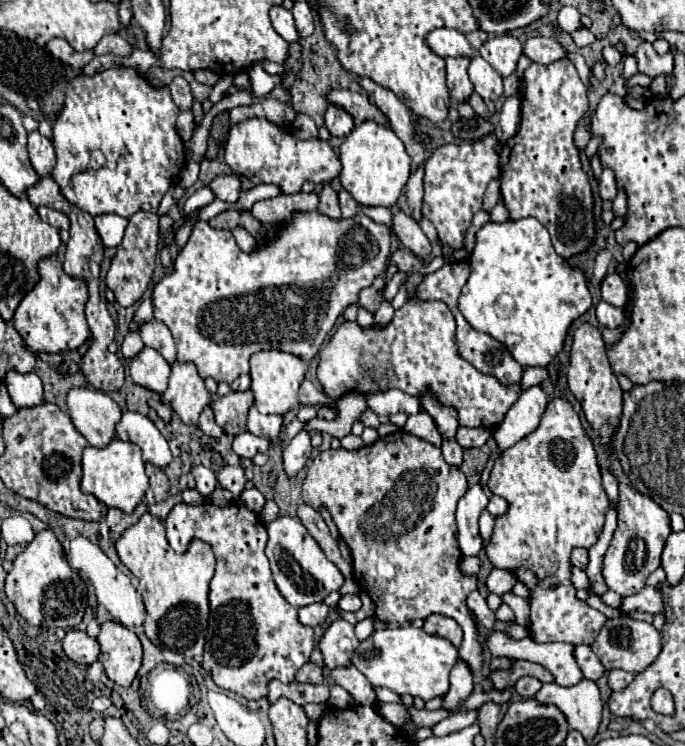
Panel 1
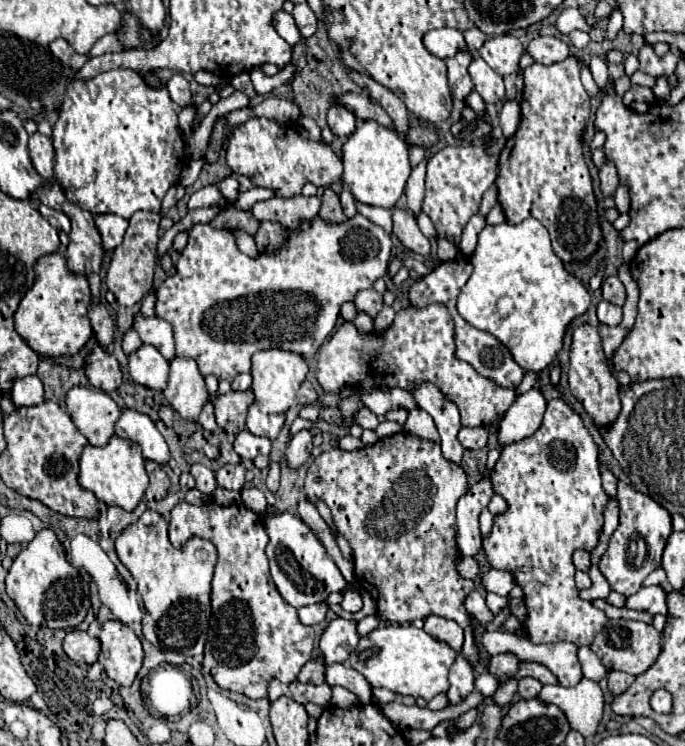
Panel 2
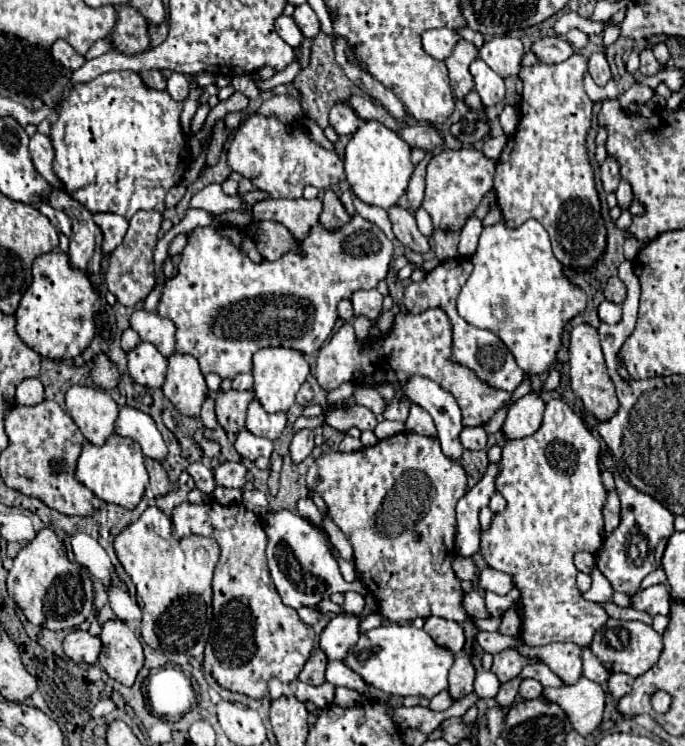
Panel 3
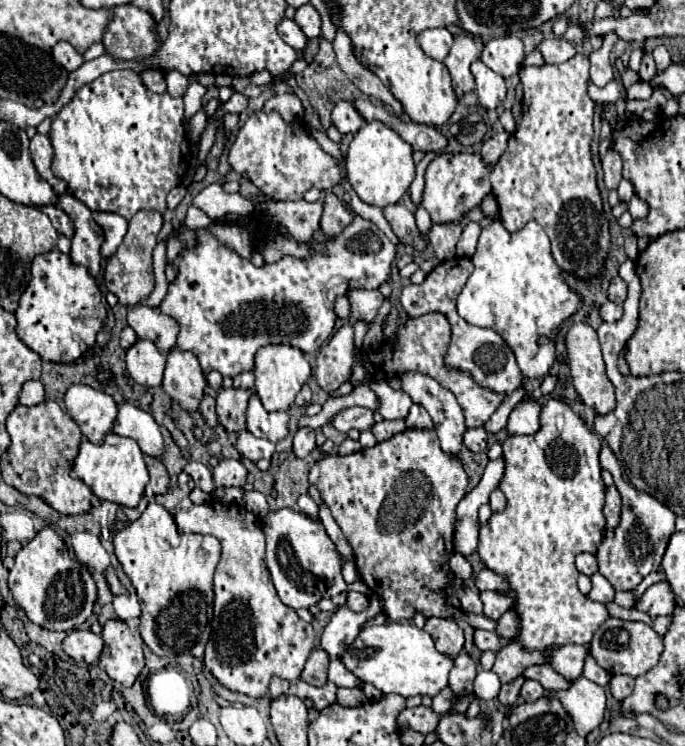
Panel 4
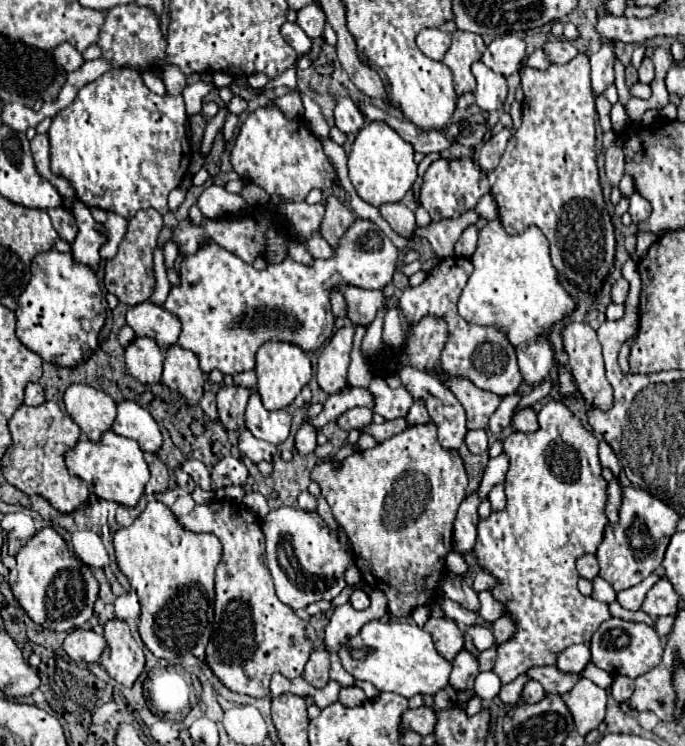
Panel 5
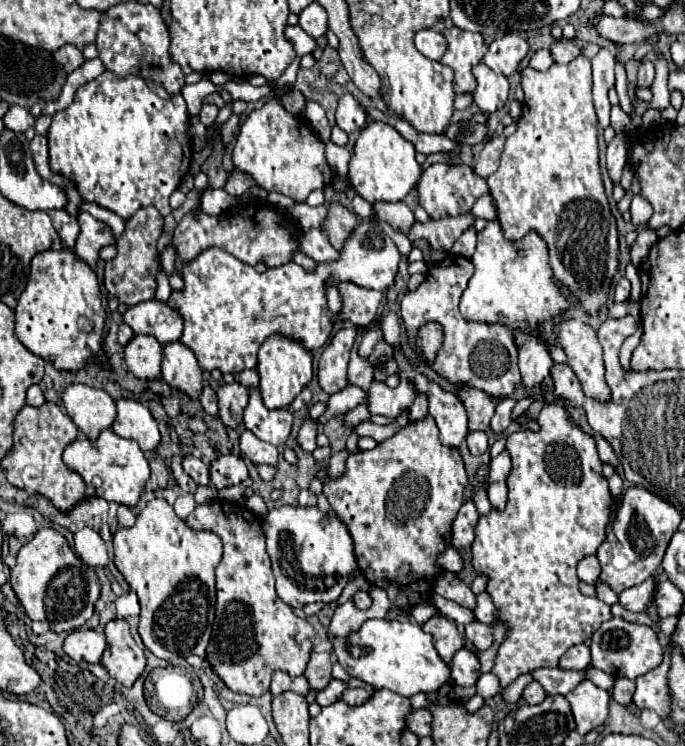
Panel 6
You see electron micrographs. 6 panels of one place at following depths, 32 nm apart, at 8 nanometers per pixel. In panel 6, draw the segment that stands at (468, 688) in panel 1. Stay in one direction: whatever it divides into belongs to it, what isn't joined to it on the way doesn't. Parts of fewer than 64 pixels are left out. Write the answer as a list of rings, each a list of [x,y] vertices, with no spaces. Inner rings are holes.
[[[462,648],[460,652],[456,652],[456,656],[452,660],[450,682],[454,686],[474,686],[478,676],[480,676],[478,656],[474,652],[470,652],[468,648]]]

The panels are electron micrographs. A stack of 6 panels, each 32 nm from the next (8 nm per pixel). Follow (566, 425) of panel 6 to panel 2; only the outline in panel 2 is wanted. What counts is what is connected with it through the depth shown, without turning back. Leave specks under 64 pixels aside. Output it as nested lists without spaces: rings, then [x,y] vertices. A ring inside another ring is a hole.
[[[554,398],[547,403],[544,420],[536,430],[536,438],[520,440],[520,448],[514,448],[514,454],[510,454],[510,464],[496,464],[496,468],[492,470],[492,488],[496,494],[506,498],[508,510],[494,518],[494,528],[490,536],[482,540],[482,548],[490,566],[512,572],[514,580],[526,592],[526,636],[534,644],[564,640],[576,646],[590,646],[590,642],[608,622],[608,618],[602,610],[578,598],[578,588],[574,584],[576,568],[572,564],[572,552],[578,548],[592,550],[598,544],[608,496],[600,480],[598,448],[588,430],[584,428],[580,416],[562,398]],[[512,654],[492,656],[490,672],[494,676],[512,676],[512,672],[516,672],[516,664],[520,664],[520,660],[516,656],[512,656]]]

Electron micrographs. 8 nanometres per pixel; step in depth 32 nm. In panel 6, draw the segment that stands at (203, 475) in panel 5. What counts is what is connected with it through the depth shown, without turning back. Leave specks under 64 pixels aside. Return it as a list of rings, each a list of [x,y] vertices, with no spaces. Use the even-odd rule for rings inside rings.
[[[186,456],[184,462],[182,462],[182,466],[184,466],[184,472],[186,472],[198,486],[208,486],[208,484],[210,484],[208,466],[206,466],[202,460],[198,460],[198,458],[194,458],[194,456]]]

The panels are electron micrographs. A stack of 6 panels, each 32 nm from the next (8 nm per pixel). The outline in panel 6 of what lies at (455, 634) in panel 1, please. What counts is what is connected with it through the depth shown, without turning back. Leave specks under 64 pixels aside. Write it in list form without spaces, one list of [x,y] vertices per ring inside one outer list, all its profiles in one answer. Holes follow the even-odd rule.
[[[432,616],[424,626],[424,632],[434,636],[434,646],[444,662],[452,662],[454,654],[464,646],[464,638],[458,632],[454,620],[446,616]]]

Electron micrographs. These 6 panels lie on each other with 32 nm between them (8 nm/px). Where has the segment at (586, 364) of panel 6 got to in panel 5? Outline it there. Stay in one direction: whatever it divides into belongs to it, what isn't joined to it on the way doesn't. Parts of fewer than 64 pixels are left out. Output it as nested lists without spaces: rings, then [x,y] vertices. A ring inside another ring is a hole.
[[[572,322],[572,324],[568,324],[564,328],[562,338],[564,338],[564,350],[568,354],[570,372],[574,376],[576,388],[582,394],[582,398],[586,400],[586,404],[592,404],[592,406],[596,406],[600,410],[612,408],[614,392],[612,392],[612,386],[610,386],[610,382],[606,380],[606,374],[604,374],[602,348],[600,348],[600,342],[596,338],[596,332],[588,324],[584,324],[584,322]]]

